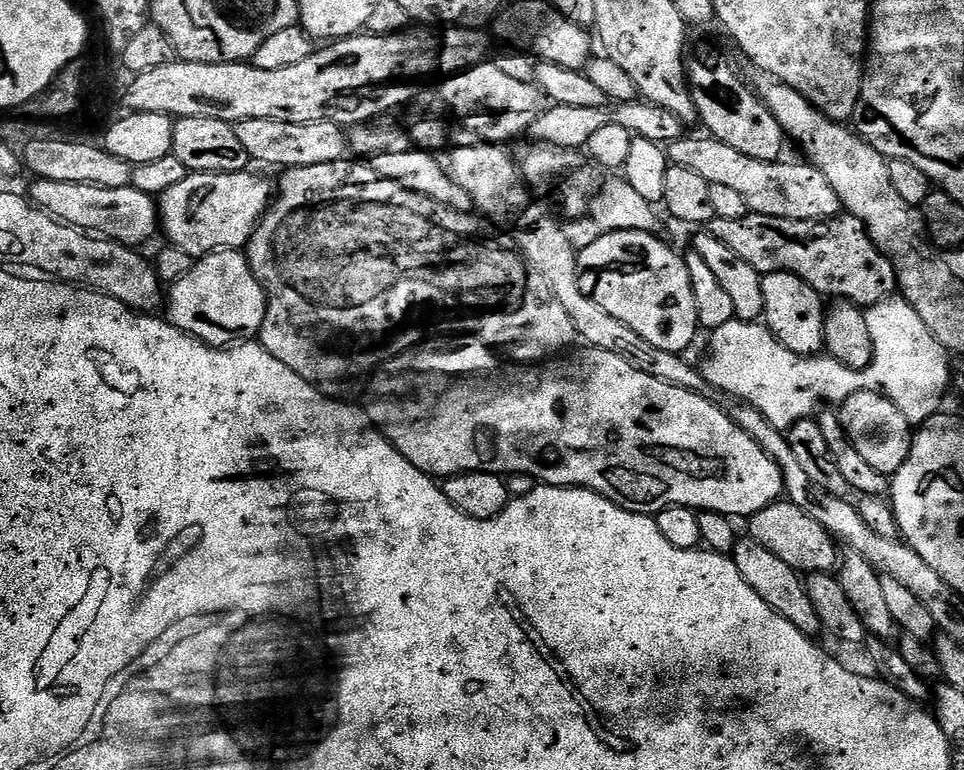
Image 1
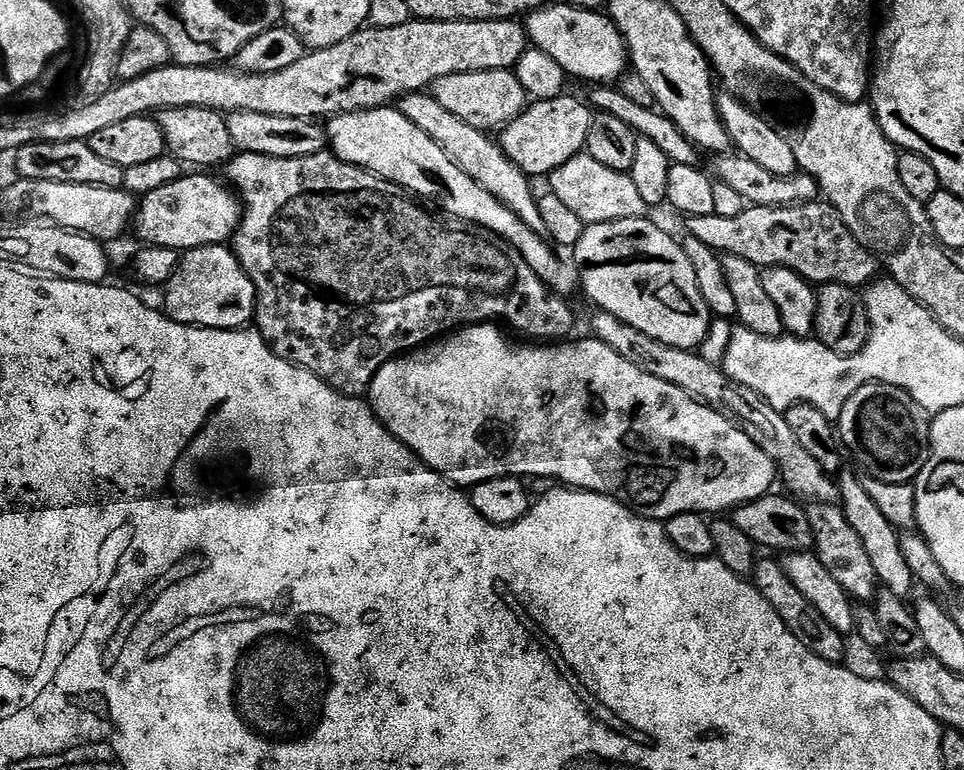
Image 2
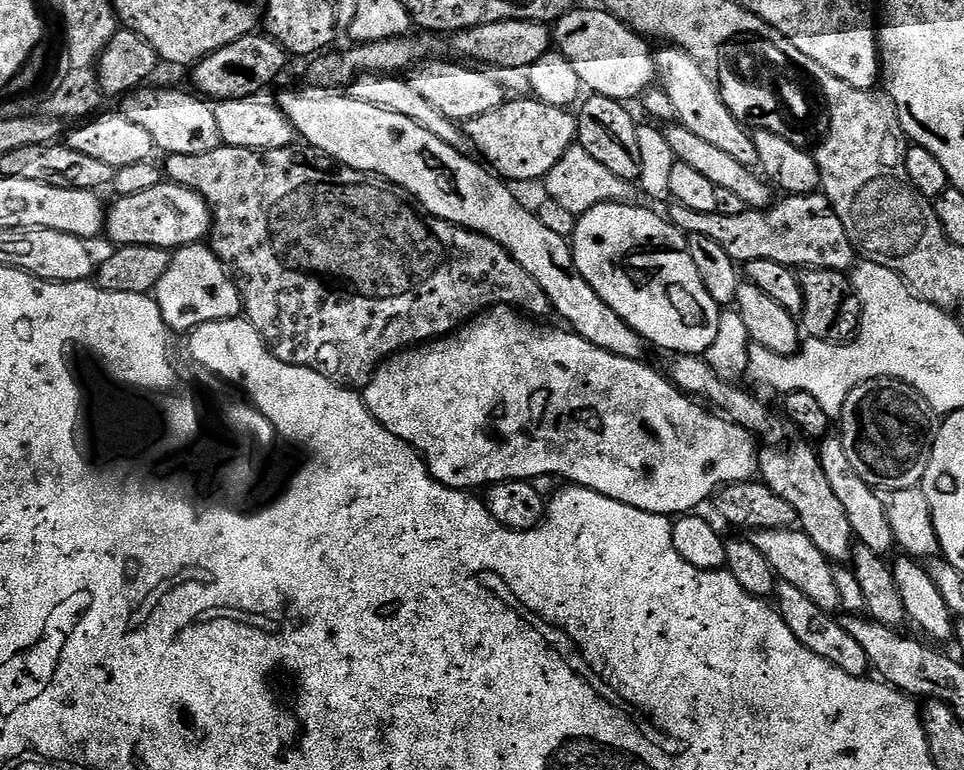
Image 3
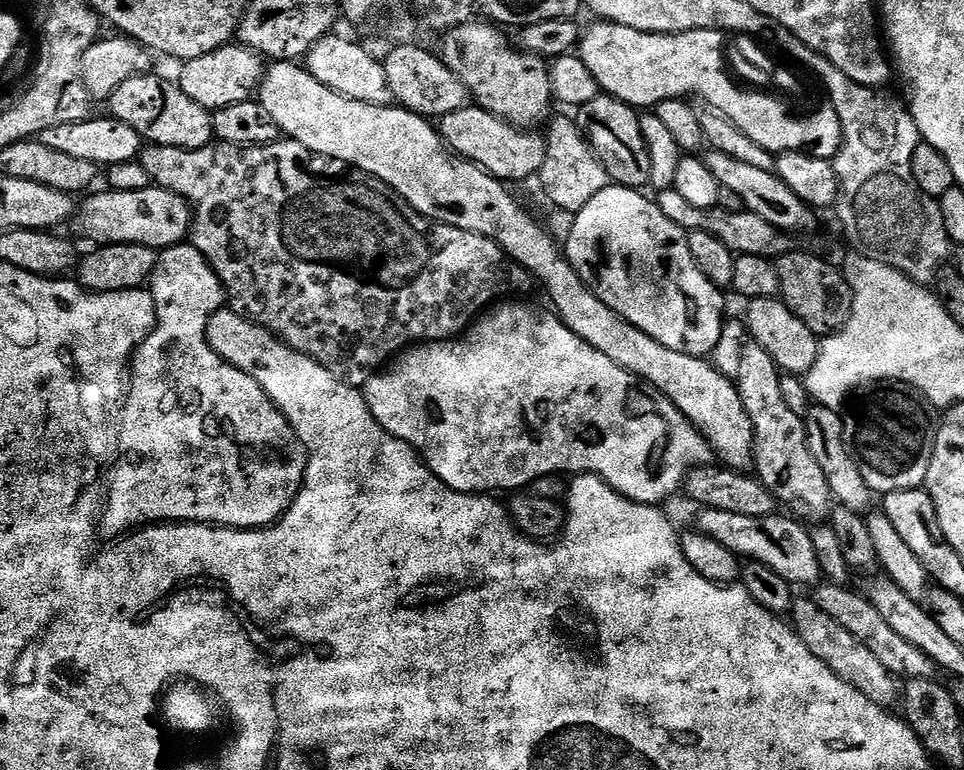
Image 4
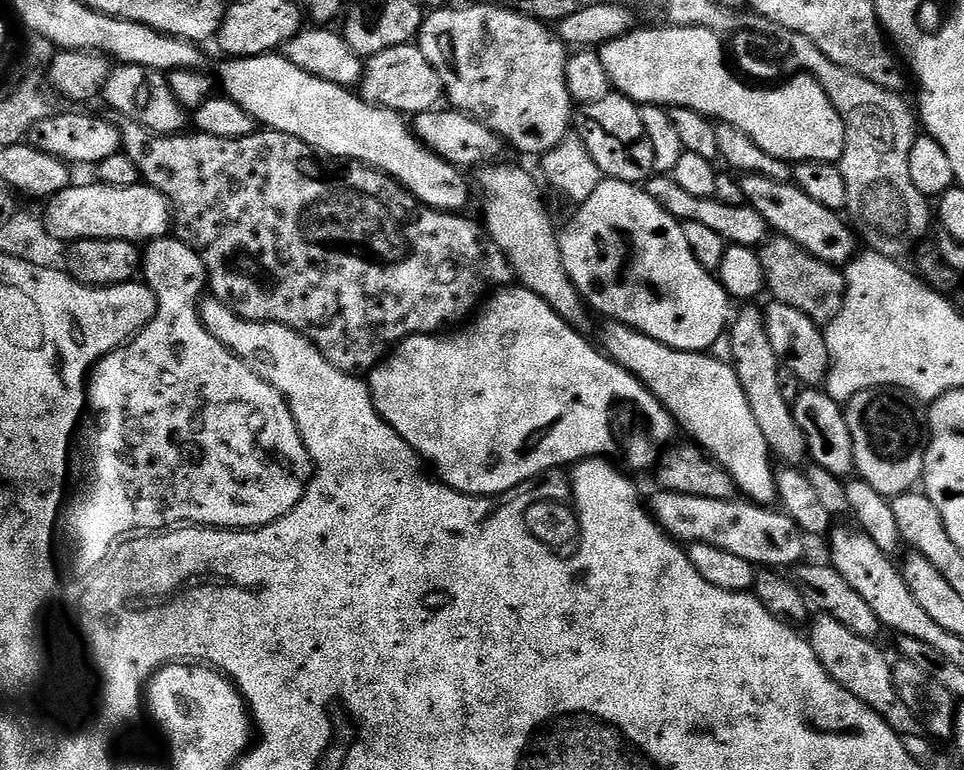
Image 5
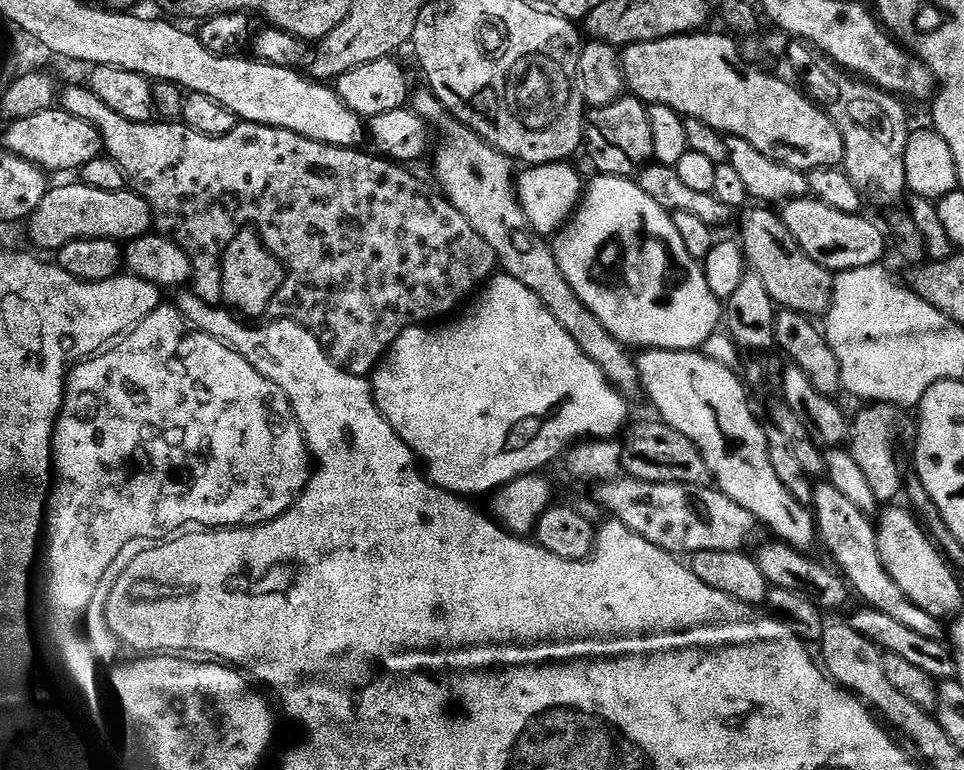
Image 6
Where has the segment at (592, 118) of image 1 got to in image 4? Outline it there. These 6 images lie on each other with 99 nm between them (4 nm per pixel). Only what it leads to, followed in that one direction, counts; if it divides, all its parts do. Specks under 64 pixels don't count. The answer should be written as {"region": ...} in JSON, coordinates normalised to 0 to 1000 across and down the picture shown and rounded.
{"region":[[[482,138],[455,152],[456,178],[472,201],[495,213],[515,234],[548,234],[559,225],[567,203],[565,178],[556,171],[540,169],[527,156],[508,148],[497,138]]]}

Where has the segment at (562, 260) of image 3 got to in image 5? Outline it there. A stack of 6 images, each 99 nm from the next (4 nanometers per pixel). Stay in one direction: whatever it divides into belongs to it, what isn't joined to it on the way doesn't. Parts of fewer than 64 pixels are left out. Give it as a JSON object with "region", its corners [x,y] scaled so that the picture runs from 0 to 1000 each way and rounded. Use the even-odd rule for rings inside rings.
{"region":[[[294,70],[276,73],[250,73],[237,75],[228,88],[228,109],[231,123],[247,132],[255,148],[266,155],[267,162],[283,171],[296,171],[327,192],[329,199],[346,203],[351,208],[370,208],[392,223],[406,229],[421,248],[438,261],[442,268],[453,270],[455,275],[482,274],[485,265],[485,234],[478,219],[454,205],[445,192],[441,192],[432,181],[432,173],[421,160],[414,145],[406,145],[404,140],[394,140],[390,135],[381,135],[368,118],[352,114],[346,106],[338,106],[334,101],[326,101],[326,96],[317,96],[317,91],[309,91],[305,81],[301,81]],[[628,419],[627,447],[624,452],[642,478],[649,479],[660,490],[669,504],[673,504],[685,519],[692,535],[706,557],[715,561],[717,570],[729,582],[743,601],[750,605],[757,616],[765,635],[779,653],[789,657],[801,657],[806,653],[805,621],[803,603],[795,579],[795,569],[790,569],[790,557],[782,543],[782,532],[778,532],[778,522],[774,522],[774,512],[770,506],[770,496],[766,496],[766,486],[758,471],[742,468],[739,460],[728,457],[704,457],[702,452],[691,449],[660,426],[650,426],[647,421]]]}

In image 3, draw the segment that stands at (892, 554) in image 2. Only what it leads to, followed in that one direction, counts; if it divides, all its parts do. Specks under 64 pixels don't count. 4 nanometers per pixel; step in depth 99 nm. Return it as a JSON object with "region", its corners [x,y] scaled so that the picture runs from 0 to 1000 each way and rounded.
{"region":[[[860,564],[850,573],[849,591],[853,616],[857,616],[857,622],[861,625],[861,632],[865,636],[865,643],[868,644],[869,652],[873,652],[873,662],[878,662],[878,673],[882,673],[885,697],[891,705],[902,709],[902,714],[907,714],[907,719],[920,723],[921,716],[926,716],[927,703],[923,688],[923,677],[919,673],[919,657],[915,657],[910,635],[900,630],[894,621],[894,616],[890,616],[890,610],[886,610],[882,595],[878,595],[878,579],[869,564]]]}

